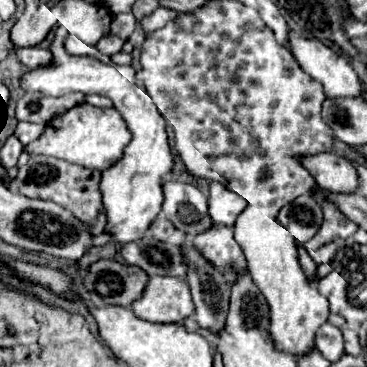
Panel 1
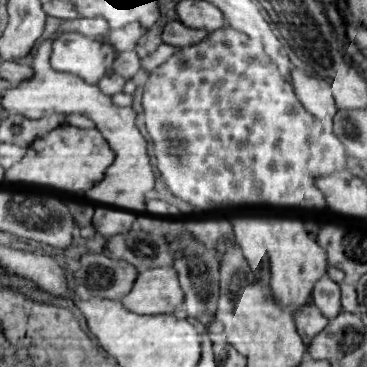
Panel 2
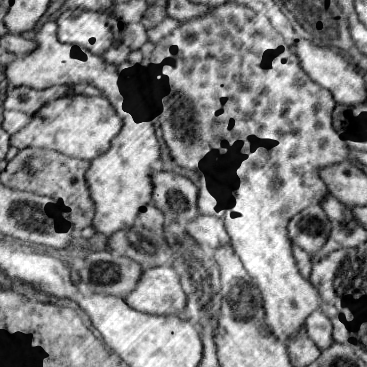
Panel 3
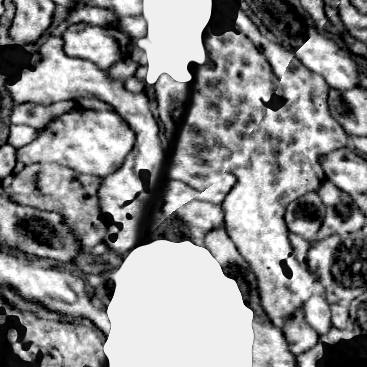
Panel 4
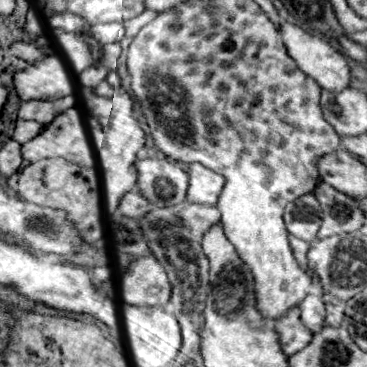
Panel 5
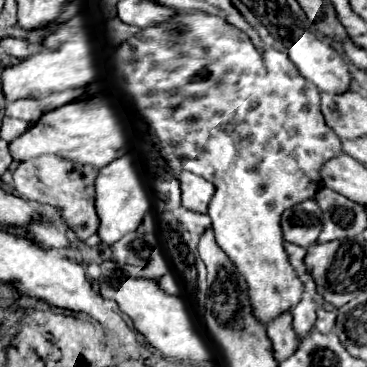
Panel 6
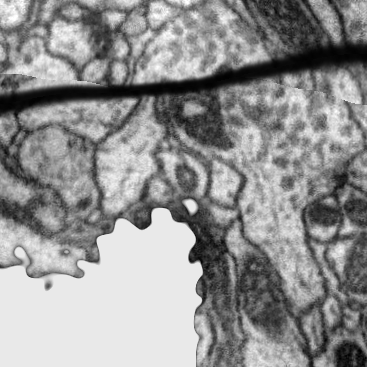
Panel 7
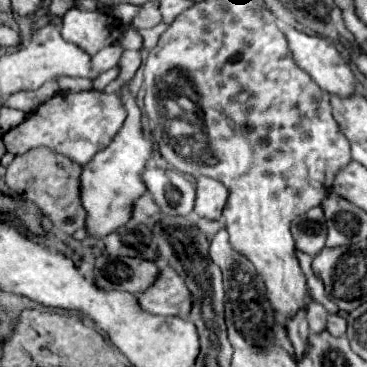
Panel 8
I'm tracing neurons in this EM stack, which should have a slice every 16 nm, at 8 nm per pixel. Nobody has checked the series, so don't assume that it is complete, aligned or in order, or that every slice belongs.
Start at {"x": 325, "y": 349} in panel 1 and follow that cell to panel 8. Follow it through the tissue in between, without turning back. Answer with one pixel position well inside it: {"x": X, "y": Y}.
{"x": 317, "y": 316}

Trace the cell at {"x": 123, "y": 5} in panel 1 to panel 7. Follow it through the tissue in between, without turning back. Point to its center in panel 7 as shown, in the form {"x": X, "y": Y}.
{"x": 113, "y": 20}

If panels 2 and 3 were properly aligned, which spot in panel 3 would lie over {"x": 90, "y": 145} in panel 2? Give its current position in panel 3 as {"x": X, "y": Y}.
{"x": 97, "y": 113}

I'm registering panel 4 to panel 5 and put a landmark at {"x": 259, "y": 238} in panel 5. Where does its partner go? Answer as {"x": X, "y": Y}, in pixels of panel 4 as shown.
{"x": 261, "y": 237}

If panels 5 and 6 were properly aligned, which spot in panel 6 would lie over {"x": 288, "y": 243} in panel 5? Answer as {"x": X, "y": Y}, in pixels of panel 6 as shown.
{"x": 283, "y": 249}

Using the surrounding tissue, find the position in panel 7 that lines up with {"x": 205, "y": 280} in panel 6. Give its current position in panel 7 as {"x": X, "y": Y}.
{"x": 235, "y": 274}

